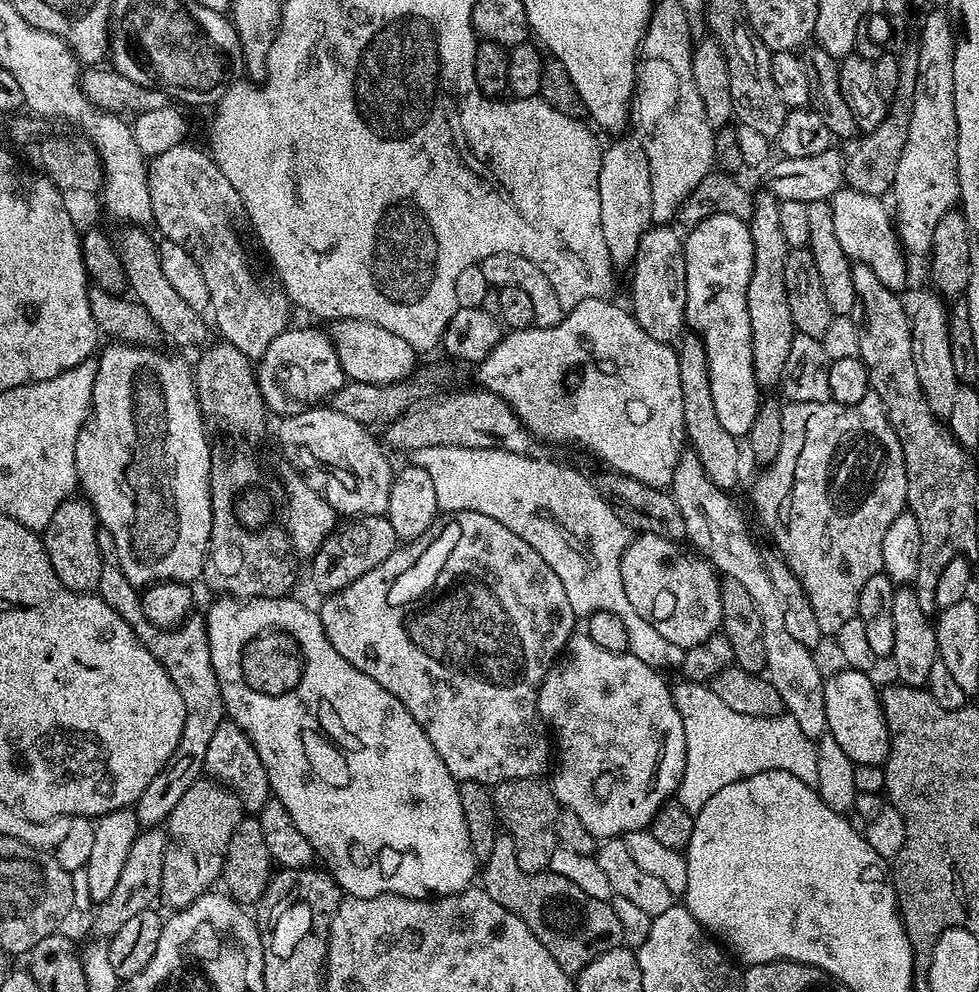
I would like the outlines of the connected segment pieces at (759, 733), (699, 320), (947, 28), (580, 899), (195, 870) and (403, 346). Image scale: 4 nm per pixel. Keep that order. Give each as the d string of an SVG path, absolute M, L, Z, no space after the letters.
M790 715L732 716L732 744L716 744L716 756L692 756L692 768L700 764L700 776L696 776L696 772L692 772L692 776L683 773L674 793L675 799L687 812L695 814L718 794L718 790L722 790L722 786L770 770L794 774L794 778L815 786L818 782L816 747L809 736L802 734L798 722Z
M714 214L698 226L687 229L684 241L686 258L686 310L684 323L700 337L706 350L706 362L710 370L710 394L714 394L714 410L725 430L737 438L747 437L750 426L760 409L762 390L754 378L754 354L750 338L750 314L746 314L746 290L750 286L750 274L754 266L754 242L750 238L747 223L734 214Z
M928 12L920 24L918 45L921 58L914 91L913 118L890 191L891 198L896 199L894 216L898 221L898 237L909 253L931 253L934 228L942 222L945 214L957 207L960 199L958 118L954 118L956 32L949 13L945 12Z
M506 834L497 835L494 851L482 866L482 887L498 906L506 906L554 954L554 962L562 966L569 974L578 974L594 958L606 954L606 950L621 947L624 935L618 923L618 914L614 914L611 903L607 900L590 898L574 882L567 881L551 870L542 872L524 872L516 861L516 847Z
M201 778L196 780L182 794L178 806L169 814L166 821L168 841L166 842L166 854L162 862L162 886L160 887L160 900L169 904L169 909L179 910L190 906L196 899L213 887L212 884L221 879L224 871L224 859L226 858L226 846L230 846L230 834L238 826L238 822L245 819L246 813L239 795L232 792L219 780Z
M346 318L337 320L331 325L330 335L336 346L344 375L349 381L393 384L399 380L407 380L417 371L417 349L411 348L406 338L398 338L398 334L390 334L386 326L378 326L369 320Z

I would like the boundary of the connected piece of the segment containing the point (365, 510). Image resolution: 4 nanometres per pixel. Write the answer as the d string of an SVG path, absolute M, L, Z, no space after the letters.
M308 406L297 410L293 416L283 417L279 423L276 436L281 446L288 448L289 458L298 459L301 448L305 466L316 468L321 464L325 474L332 479L325 482L322 495L337 514L344 518L355 518L387 513L394 467L384 457L385 449L381 441L376 441L365 425L354 422L354 418L346 414L338 414L338 410L331 406Z

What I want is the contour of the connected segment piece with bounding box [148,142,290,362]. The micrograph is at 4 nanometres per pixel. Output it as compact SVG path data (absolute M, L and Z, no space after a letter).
M185 142L178 146L170 146L170 150L151 157L148 164L148 185L152 224L157 233L161 232L164 240L173 240L192 255L194 262L198 262L202 278L206 278L208 308L210 313L212 312L211 319L214 321L215 331L217 328L227 343L238 346L242 354L246 354L249 360L256 362L262 354L266 354L266 346L270 346L270 342L274 342L274 338L278 338L278 334L282 334L285 328L289 327L290 300L283 291L275 287L272 289L270 285L263 284L256 277L256 272L252 269L252 260L248 257L243 242L240 241L239 230L236 229L236 212L238 216L242 208L238 194L234 186L226 182L226 174L218 170L211 155L205 149L203 152L200 148L191 148L190 144Z

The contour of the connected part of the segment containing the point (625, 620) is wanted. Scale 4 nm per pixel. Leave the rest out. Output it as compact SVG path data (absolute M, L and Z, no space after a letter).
M434 446L417 449L414 453L414 459L416 459L414 464L417 468L424 468L426 474L430 474L430 479L434 481L434 494L435 498L438 499L439 509L448 511L448 514L457 512L486 514L487 517L502 522L502 526L506 526L506 530L514 530L514 534L518 534L518 538L522 538L522 542L534 546L534 550L538 550L542 562L546 566L550 566L550 570L554 570L554 574L558 574L558 582L562 582L562 590L566 590L566 598L570 598L570 606L574 610L576 617L587 617L598 610L610 610L610 614L618 614L618 618L622 618L622 623L626 625L626 634L630 634L628 651L632 655L637 656L642 662L646 662L646 666L657 670L665 670L664 668L679 669L680 663L684 661L685 649L674 646L674 642L662 638L662 634L658 634L658 630L654 630L654 626L650 622L646 622L646 618L642 618L642 614L638 614L638 610L634 610L634 606L630 606L630 598L626 598L626 590L622 590L620 559L628 548L630 530L620 521L618 514L614 514L612 507L598 494L595 483L589 478L587 480L578 469L567 468L564 464L555 464L552 460L535 460L536 458L532 454L523 456L517 452L502 451L500 448Z

